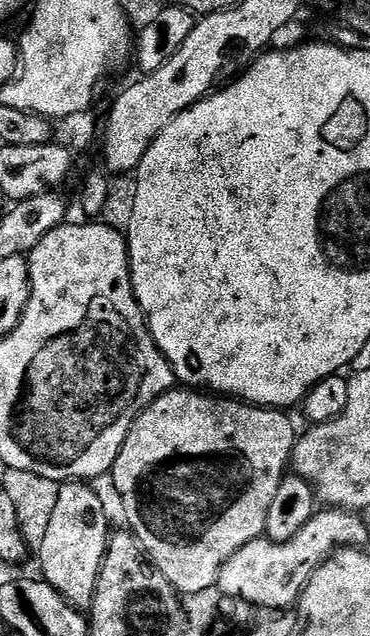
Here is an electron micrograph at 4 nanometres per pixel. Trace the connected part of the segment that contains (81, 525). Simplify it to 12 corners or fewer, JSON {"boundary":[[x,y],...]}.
{"boundary":[[65,482],[39,551],[46,584],[92,609],[111,535],[99,493]]}

